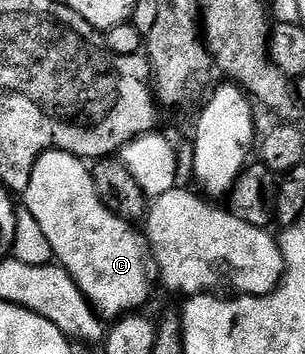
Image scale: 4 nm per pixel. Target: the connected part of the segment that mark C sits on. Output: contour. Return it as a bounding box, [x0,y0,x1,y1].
[25,150,153,320]

